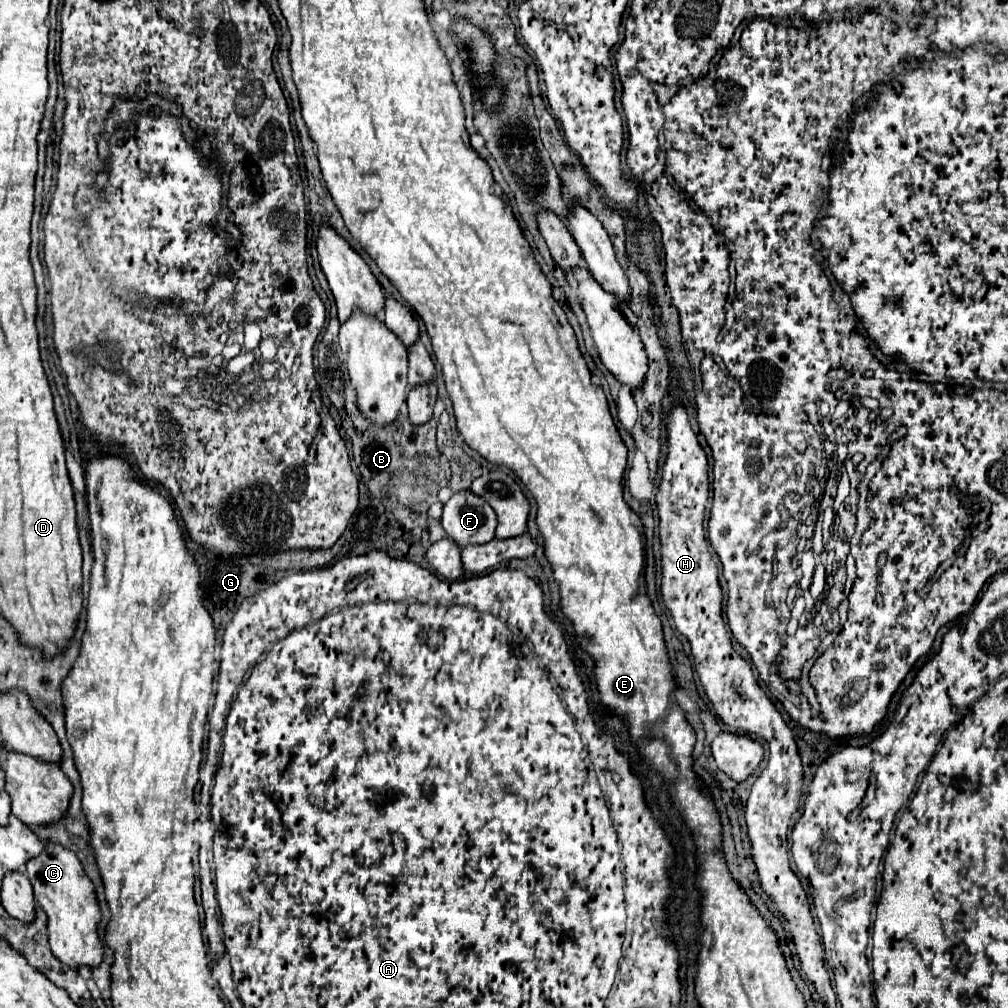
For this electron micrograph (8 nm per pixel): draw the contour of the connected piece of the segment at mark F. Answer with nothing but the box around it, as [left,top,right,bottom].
[443,490,497,546]

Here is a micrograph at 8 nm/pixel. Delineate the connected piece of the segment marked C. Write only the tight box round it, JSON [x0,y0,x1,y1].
[27,844,103,970]

